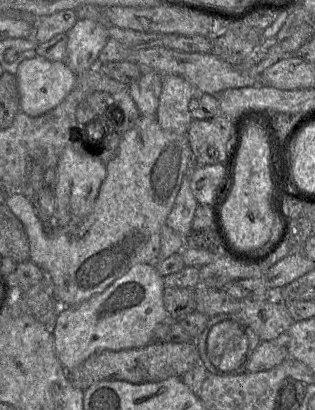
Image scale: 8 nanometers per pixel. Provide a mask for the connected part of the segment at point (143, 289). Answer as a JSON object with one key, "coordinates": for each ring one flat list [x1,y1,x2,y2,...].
{"coordinates":[[154,263,135,264,103,292,93,295,76,306,60,306,54,324,53,338,55,354,65,370,70,371,76,368,99,351,137,349,148,345,156,326,168,319,163,302,165,289,163,278]]}

